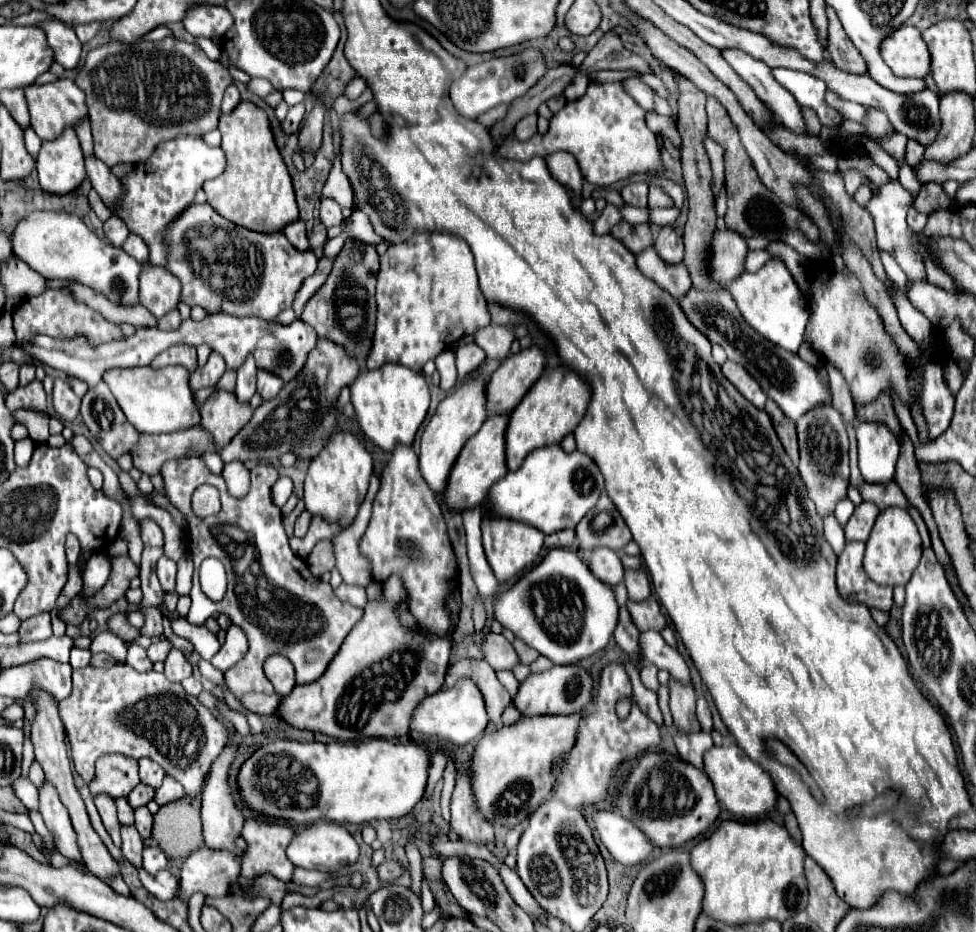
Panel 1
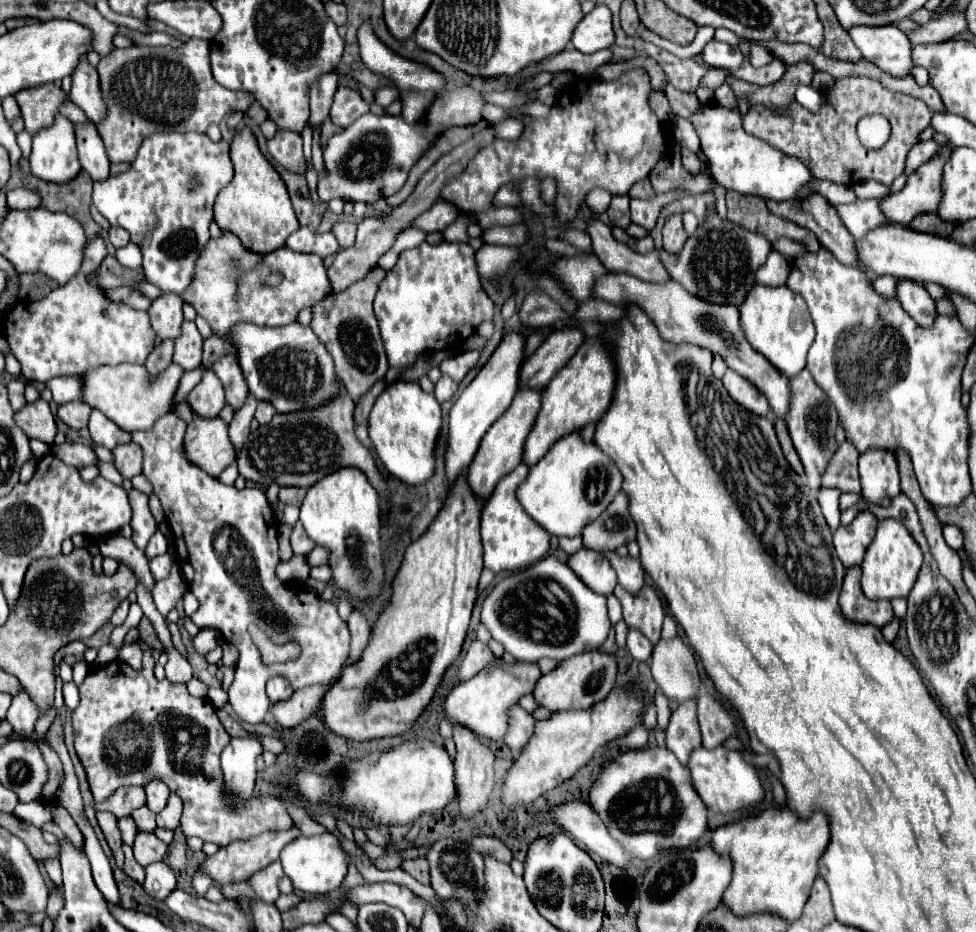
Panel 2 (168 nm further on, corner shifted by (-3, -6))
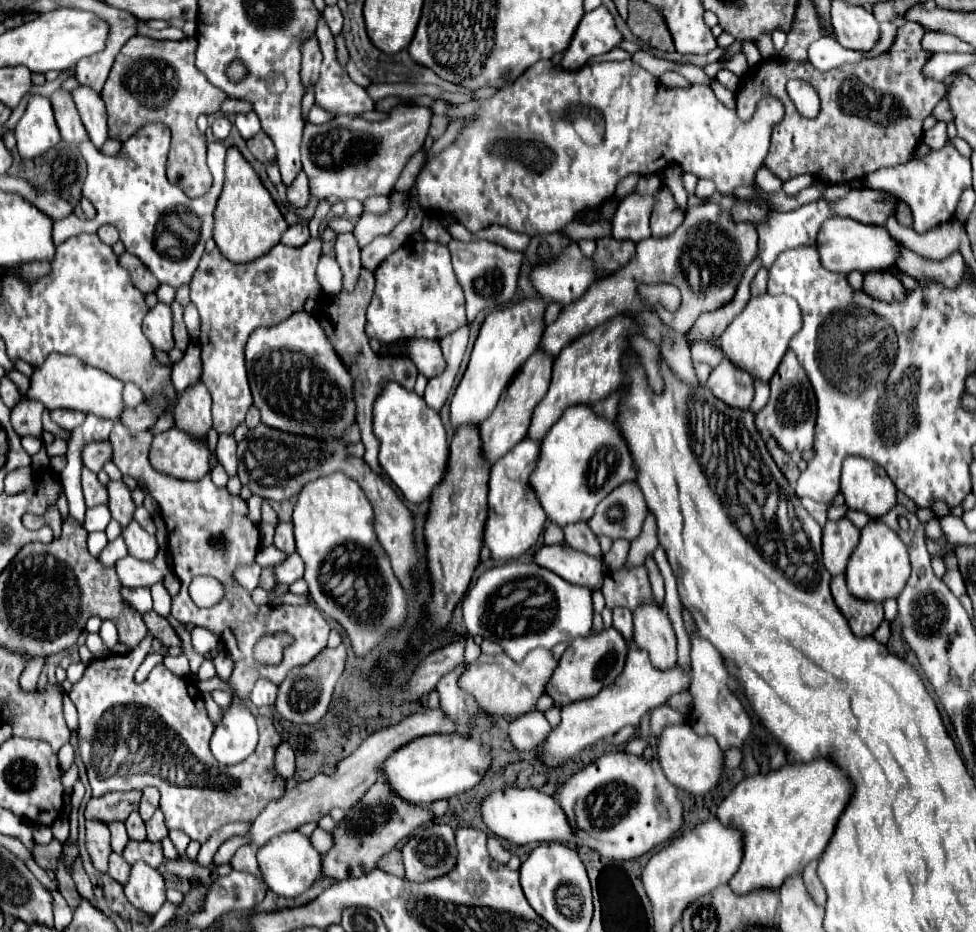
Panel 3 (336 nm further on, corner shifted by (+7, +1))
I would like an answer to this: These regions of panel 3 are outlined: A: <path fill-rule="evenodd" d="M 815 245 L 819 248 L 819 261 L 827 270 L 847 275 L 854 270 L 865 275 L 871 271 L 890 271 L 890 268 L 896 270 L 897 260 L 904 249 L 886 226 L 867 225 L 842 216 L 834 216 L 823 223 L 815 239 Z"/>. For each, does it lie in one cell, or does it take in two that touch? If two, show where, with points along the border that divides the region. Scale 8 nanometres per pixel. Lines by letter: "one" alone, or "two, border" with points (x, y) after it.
A: one

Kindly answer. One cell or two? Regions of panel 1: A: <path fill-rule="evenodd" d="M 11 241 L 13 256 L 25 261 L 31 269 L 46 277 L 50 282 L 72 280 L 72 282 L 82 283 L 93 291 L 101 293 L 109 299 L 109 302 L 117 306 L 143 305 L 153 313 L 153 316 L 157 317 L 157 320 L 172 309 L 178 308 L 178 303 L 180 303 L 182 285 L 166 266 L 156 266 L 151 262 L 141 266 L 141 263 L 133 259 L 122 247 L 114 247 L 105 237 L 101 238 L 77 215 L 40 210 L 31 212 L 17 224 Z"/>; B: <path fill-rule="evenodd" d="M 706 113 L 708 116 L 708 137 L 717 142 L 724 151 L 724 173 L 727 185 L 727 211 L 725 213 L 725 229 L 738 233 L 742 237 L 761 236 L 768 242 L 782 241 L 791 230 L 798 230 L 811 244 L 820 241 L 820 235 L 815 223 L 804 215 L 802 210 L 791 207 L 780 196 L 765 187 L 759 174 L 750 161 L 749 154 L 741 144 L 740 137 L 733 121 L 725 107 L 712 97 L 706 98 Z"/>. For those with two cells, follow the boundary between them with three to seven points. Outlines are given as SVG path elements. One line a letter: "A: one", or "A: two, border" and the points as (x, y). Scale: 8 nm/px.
A: two, border (142, 266), (138, 274), (138, 299), (140, 304)
B: one

